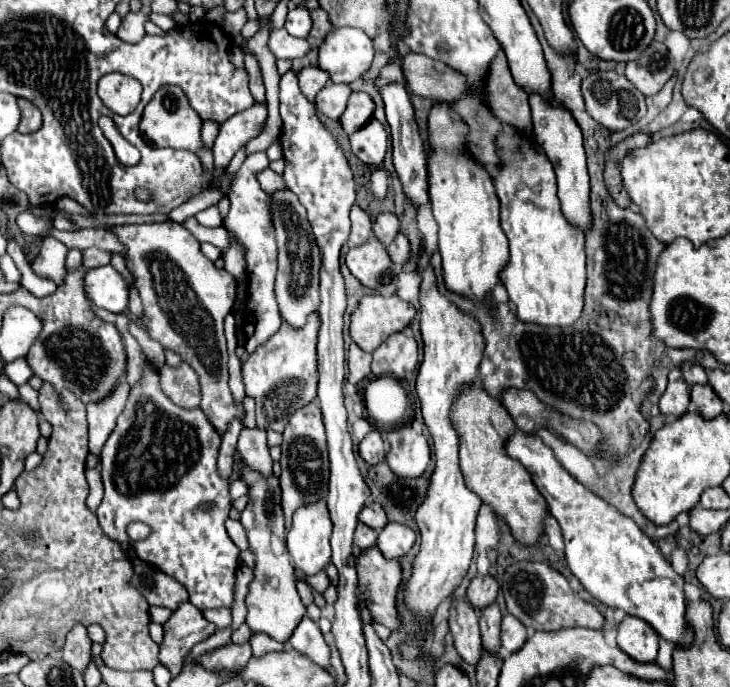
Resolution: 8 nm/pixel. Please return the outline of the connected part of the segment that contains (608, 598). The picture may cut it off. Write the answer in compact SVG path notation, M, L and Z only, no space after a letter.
M516 432L506 444L508 456L520 460L530 472L538 492L546 498L550 514L558 520L566 544L566 562L580 584L600 602L622 608L630 616L646 620L660 636L676 646L688 646L694 632L684 620L684 578L674 572L658 546L622 512L582 486L558 462L554 450L536 434Z

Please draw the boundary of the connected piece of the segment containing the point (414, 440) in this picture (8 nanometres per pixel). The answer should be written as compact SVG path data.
M410 426L386 432L386 462L400 478L418 478L430 462L430 446L424 434Z

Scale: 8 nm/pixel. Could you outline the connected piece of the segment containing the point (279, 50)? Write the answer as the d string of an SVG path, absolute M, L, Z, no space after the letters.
M278 28L278 30L270 32L268 48L276 58L294 60L294 58L302 58L310 50L310 44L306 40L302 40L302 38L290 36L284 28Z

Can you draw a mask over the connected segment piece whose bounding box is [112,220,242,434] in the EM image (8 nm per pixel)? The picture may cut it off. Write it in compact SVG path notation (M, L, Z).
M158 222L158 224L130 224L130 226L114 226L112 232L120 238L120 242L128 248L126 266L134 276L134 286L140 292L144 312L142 312L142 328L146 334L160 342L164 350L176 352L198 376L202 388L200 408L206 412L212 426L222 434L232 418L242 418L242 406L234 404L234 398L228 388L228 350L224 338L224 316L232 310L236 302L236 278L226 270L218 270L200 250L198 240L186 232L176 222Z

